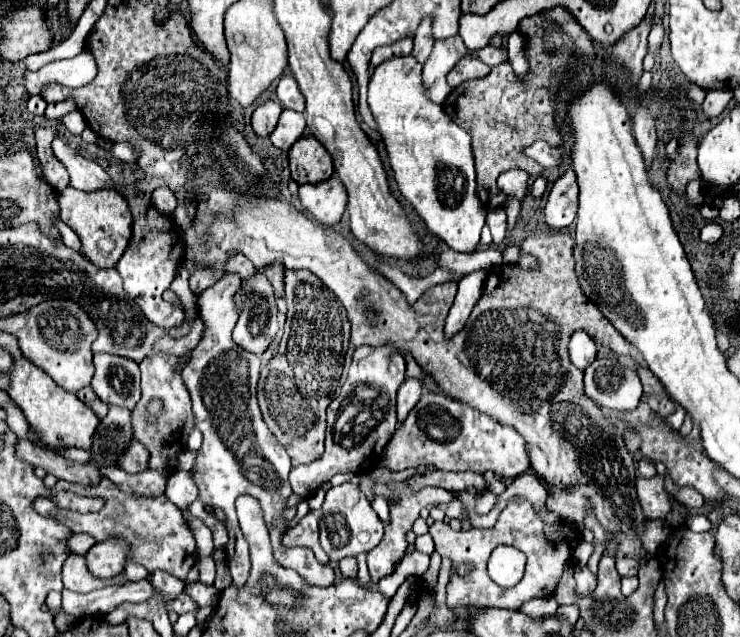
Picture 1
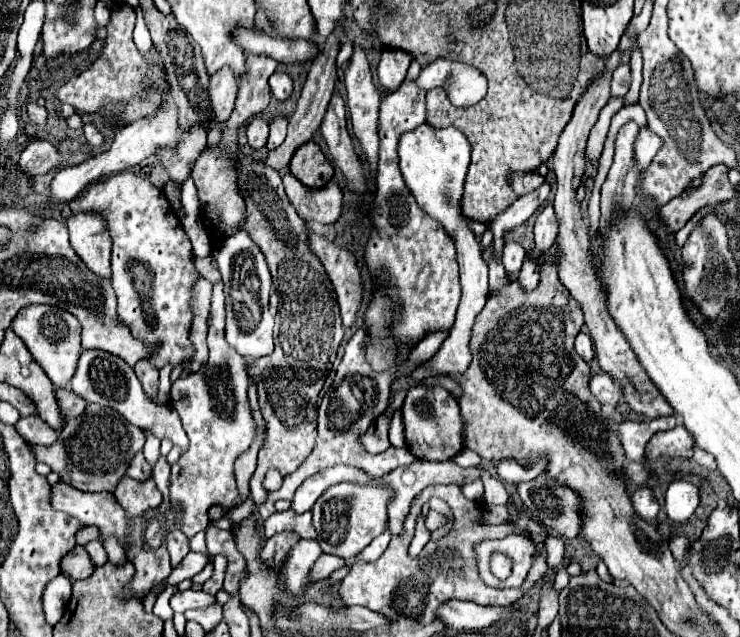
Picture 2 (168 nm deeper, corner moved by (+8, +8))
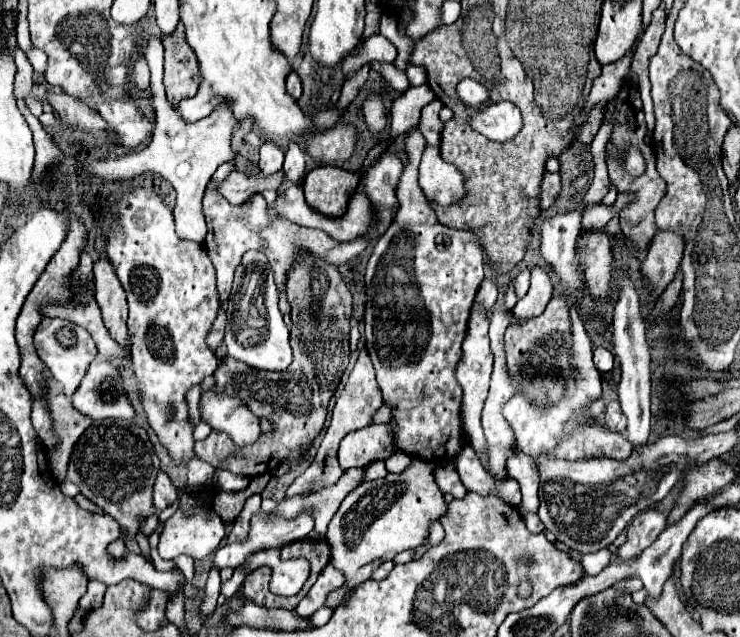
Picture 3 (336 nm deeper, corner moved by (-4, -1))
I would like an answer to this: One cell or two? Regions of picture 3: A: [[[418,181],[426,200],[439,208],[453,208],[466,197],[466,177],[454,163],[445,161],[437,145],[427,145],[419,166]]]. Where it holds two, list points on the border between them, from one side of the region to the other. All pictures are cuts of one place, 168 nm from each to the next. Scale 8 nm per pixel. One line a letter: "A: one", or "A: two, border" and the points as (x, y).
A: one

